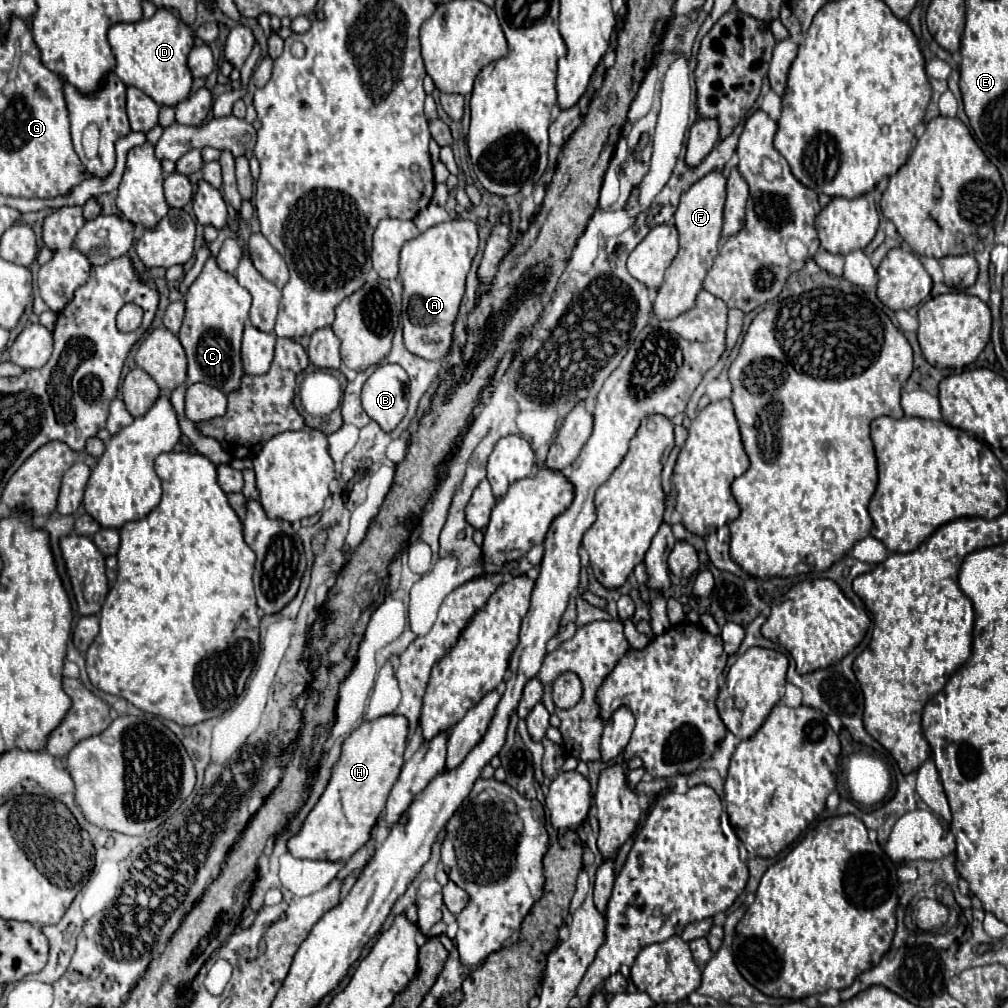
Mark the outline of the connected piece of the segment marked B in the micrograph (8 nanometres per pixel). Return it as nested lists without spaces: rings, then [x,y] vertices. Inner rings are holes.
[[[378,365],[362,387],[362,407],[382,431],[394,431],[408,409],[408,375],[400,365]]]

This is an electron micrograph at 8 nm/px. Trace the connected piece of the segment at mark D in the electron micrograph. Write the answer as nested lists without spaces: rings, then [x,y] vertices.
[[[158,9],[150,19],[112,25],[108,43],[116,59],[114,73],[124,85],[138,87],[158,105],[178,105],[190,95],[192,75],[186,67],[186,57],[194,45],[194,31],[168,9]]]

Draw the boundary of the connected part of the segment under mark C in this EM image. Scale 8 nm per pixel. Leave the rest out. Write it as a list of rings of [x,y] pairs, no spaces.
[[[210,257],[186,293],[186,317],[178,333],[188,357],[188,381],[170,393],[170,403],[178,415],[178,421],[182,421],[182,401],[188,385],[204,381],[224,393],[236,391],[240,387],[240,379],[244,375],[240,361],[240,339],[248,311],[248,291],[238,285],[234,275],[216,267],[216,259]]]

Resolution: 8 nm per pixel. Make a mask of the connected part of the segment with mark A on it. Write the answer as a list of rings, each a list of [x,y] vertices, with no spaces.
[[[452,219],[430,227],[416,239],[408,241],[400,251],[402,291],[402,325],[404,345],[422,359],[442,359],[452,347],[452,329],[464,297],[464,281],[472,259],[478,251],[476,223],[468,219]]]

